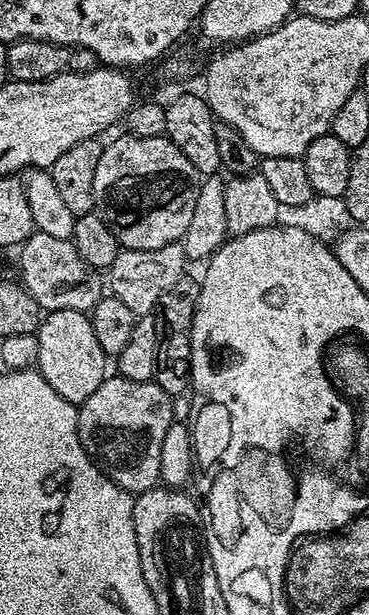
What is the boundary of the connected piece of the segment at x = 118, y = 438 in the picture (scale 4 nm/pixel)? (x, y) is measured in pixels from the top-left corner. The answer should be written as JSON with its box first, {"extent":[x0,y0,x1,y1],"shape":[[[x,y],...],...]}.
{"extent":[76,373,174,493],"shape":[[[119,373],[106,377],[86,401],[79,404],[76,416],[78,417],[78,437],[86,449],[86,453],[94,460],[97,467],[103,471],[104,476],[114,485],[124,491],[139,493],[149,491],[151,487],[161,482],[162,468],[162,441],[166,437],[166,429],[174,422],[172,415],[173,396],[167,395],[155,381],[130,381],[123,379]]]}

